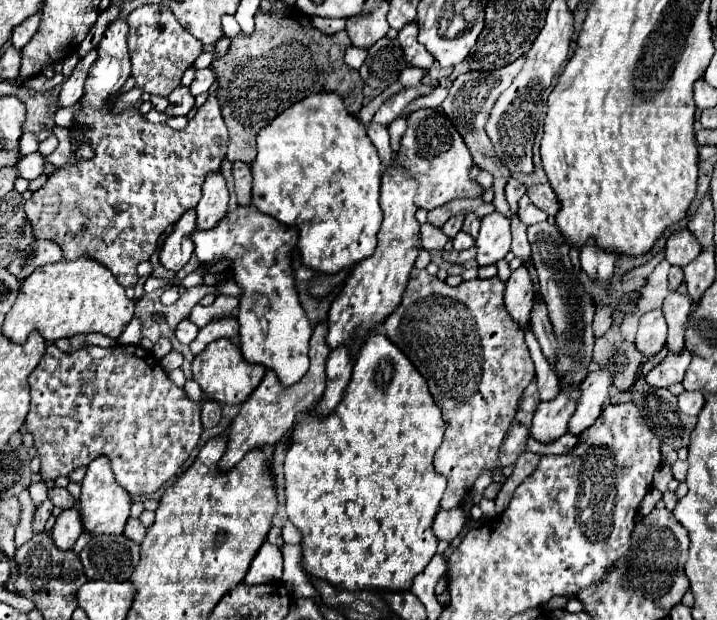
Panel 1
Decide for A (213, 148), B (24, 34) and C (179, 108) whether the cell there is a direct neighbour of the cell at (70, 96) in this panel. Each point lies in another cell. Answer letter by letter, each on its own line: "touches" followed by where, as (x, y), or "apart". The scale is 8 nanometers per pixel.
A: touches (88, 72)
B: apart
C: apart

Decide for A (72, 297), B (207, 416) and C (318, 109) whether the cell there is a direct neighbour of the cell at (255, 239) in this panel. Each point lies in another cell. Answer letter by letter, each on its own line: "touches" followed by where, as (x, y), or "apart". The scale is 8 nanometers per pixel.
A: apart
B: apart
C: touches (278, 221)

